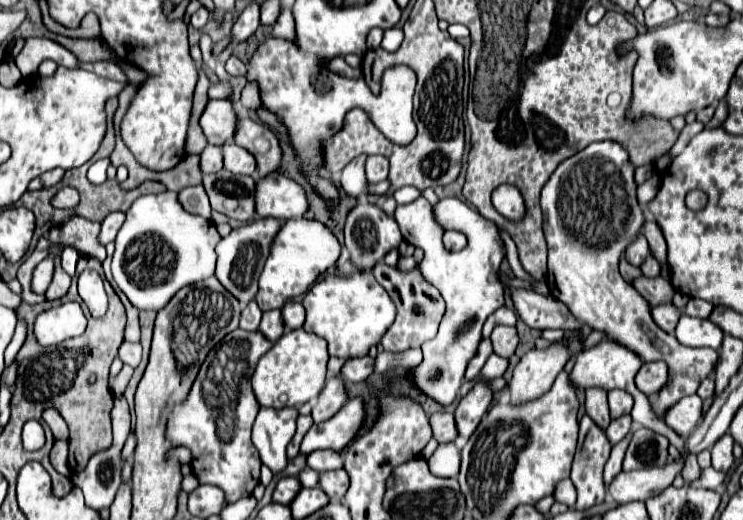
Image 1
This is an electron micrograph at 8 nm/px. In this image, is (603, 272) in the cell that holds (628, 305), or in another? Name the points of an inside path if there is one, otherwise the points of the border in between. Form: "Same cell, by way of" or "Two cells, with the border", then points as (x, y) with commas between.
Same cell, by way of (616, 291)

